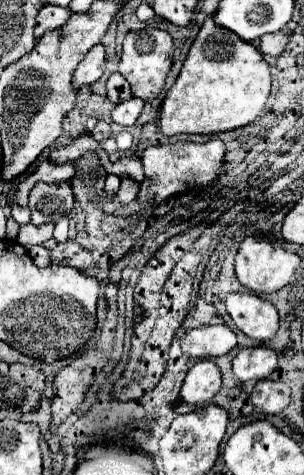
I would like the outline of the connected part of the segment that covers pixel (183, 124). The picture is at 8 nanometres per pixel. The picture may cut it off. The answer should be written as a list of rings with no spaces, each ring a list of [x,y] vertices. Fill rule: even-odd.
[[[207,18],[183,62],[173,88],[161,104],[159,126],[171,138],[175,134],[217,134],[251,124],[269,98],[269,64],[263,54],[237,34]]]

